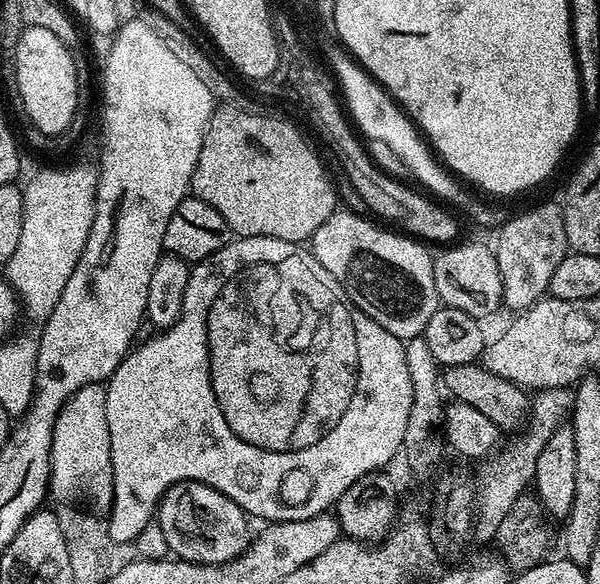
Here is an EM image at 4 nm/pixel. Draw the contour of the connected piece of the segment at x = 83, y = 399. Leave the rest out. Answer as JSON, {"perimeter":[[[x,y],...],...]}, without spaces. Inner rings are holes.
{"perimeter":[[[90,384],[67,400],[54,426],[51,447],[50,495],[61,502],[87,496],[95,507],[110,509],[112,498],[112,462],[108,418],[105,416],[106,387]]]}

